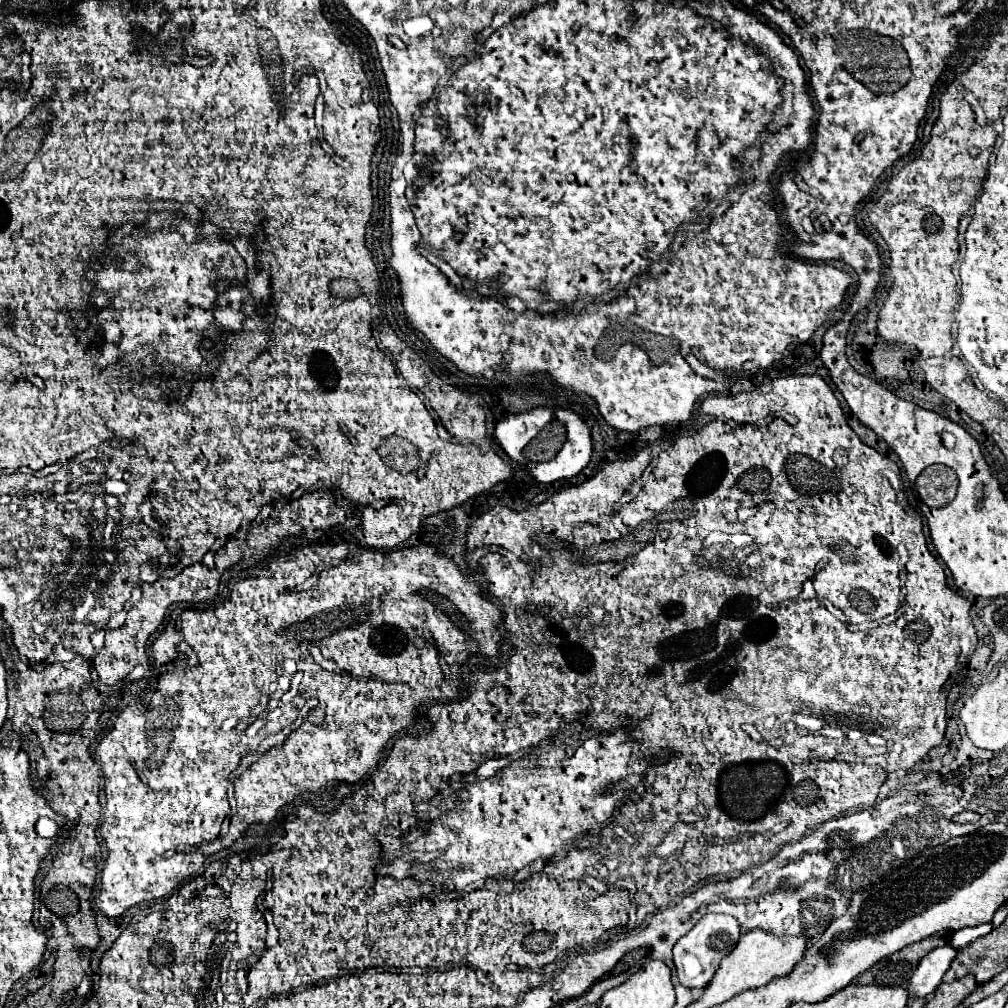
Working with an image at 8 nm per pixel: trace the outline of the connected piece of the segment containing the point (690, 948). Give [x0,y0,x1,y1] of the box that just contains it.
[674,915,740,987]

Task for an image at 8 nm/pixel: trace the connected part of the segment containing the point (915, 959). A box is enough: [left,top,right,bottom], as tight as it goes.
[858,931,950,985]

